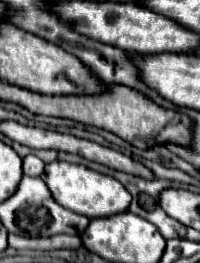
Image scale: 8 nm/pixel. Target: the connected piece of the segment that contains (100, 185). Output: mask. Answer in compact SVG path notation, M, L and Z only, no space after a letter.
M67 161L47 163L41 179L45 181L49 191L53 193L53 199L61 207L65 207L69 211L75 211L79 215L85 215L89 219L117 215L121 211L127 211L127 207L131 203L129 191L117 179L113 179L109 175L103 175L103 173L97 173L93 169L87 169L83 165L75 165L75 163L67 163Z

